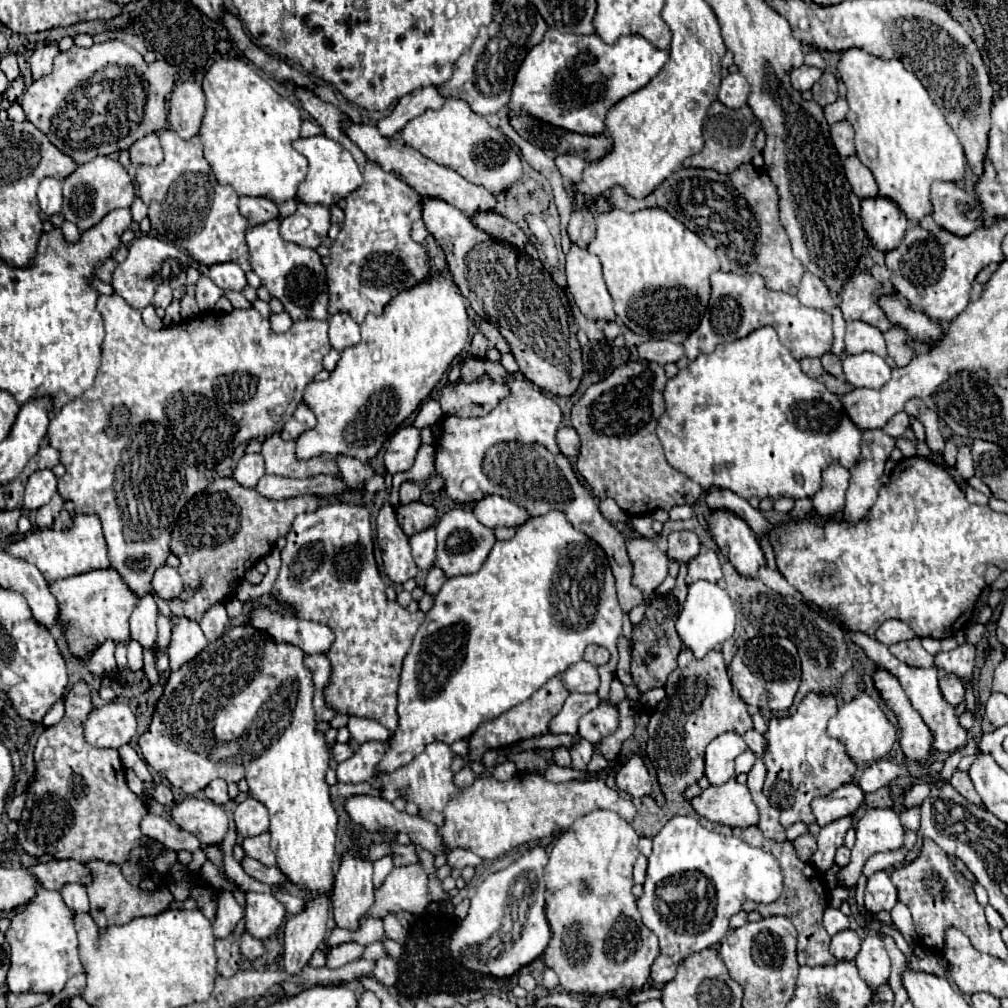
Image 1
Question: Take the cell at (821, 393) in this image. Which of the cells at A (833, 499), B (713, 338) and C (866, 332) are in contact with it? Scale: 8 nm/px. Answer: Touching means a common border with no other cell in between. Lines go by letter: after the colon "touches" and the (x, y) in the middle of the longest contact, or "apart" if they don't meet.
A: touches (823, 471)
B: touches (747, 335)
C: apart

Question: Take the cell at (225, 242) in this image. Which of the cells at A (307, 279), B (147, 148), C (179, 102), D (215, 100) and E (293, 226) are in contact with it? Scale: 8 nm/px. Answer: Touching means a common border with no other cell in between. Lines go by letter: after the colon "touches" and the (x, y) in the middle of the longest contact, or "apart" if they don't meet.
A: touches (247, 248)
B: touches (161, 150)
C: touches (180, 136)
D: touches (211, 169)
E: apart

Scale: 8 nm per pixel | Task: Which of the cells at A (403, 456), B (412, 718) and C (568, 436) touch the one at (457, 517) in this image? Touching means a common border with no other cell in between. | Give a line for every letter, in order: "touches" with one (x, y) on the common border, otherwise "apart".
A: apart
B: touches (480, 566)
C: apart

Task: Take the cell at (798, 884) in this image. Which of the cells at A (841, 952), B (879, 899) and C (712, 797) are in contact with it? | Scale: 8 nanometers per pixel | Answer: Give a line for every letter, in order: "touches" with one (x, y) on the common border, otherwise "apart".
A: touches (830, 950)
B: apart
C: touches (745, 827)

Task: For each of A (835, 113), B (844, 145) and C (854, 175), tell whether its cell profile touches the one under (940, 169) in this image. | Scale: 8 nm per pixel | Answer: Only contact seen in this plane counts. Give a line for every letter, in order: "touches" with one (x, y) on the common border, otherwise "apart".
A: touches (847, 107)
B: touches (854, 134)
C: touches (870, 171)

